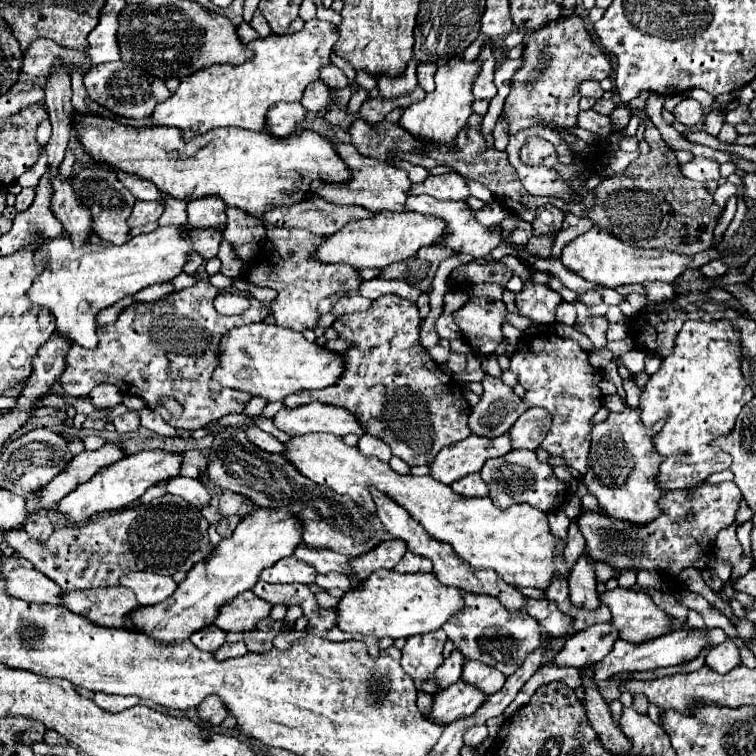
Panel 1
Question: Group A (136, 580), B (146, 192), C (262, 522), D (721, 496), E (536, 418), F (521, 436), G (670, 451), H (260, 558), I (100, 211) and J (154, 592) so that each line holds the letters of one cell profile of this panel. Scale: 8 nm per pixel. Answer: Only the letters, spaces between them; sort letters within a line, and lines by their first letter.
A J
B
C H
D
E F
G
I

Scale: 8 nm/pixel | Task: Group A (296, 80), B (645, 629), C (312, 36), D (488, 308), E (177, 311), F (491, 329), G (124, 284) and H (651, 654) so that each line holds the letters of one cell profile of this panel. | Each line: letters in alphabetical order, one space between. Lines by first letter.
A C
B
D F
E
G
H

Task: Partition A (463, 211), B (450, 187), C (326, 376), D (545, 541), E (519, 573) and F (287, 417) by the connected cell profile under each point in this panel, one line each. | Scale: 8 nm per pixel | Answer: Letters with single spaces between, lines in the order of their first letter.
A
B
C
D E
F

